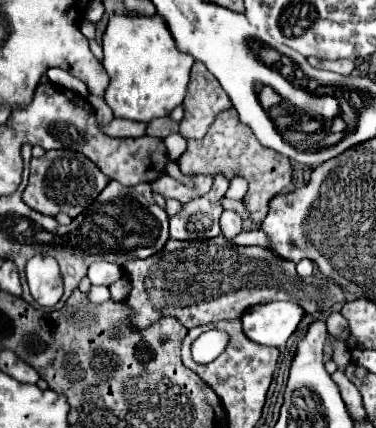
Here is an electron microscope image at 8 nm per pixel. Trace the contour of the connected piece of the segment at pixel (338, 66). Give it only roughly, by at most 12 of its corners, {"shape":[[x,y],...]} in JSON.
{"shape":[[324,60],[324,70],[350,76],[354,60]]}

